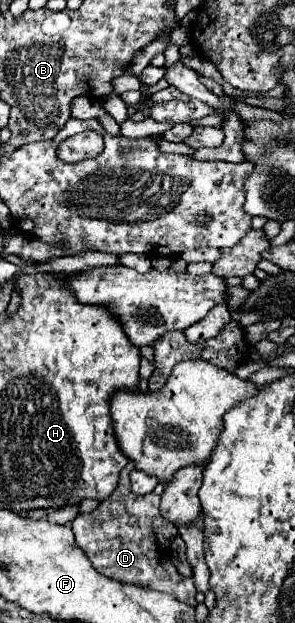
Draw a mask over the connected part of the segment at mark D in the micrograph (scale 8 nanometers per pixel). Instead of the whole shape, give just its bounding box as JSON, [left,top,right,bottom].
[72,460,196,606]

